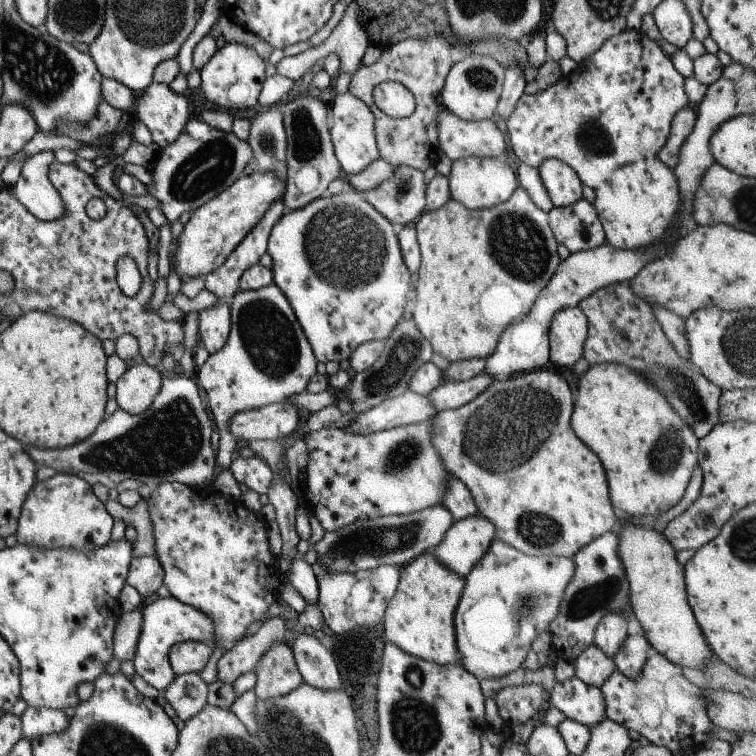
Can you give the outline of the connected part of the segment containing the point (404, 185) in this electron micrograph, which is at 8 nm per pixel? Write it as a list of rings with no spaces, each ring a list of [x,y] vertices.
[[[393,167],[393,176],[363,193],[363,198],[391,225],[411,225],[425,212],[425,180],[419,170]]]

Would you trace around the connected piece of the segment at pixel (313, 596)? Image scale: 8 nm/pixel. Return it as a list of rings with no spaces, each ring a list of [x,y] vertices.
[[[296,553],[291,558],[291,566],[285,572],[286,580],[301,595],[303,601],[316,604],[318,598],[318,587],[313,568],[305,562],[303,555]]]

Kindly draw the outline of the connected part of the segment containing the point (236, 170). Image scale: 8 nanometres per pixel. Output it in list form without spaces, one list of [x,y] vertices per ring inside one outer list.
[[[191,118],[185,126],[185,130],[175,138],[175,142],[171,142],[169,146],[159,150],[149,166],[151,184],[145,186],[147,195],[159,202],[159,210],[161,210],[161,214],[166,220],[165,224],[158,229],[157,276],[167,279],[169,273],[168,248],[171,241],[169,225],[175,222],[183,212],[193,211],[199,206],[203,206],[203,204],[218,196],[225,188],[229,188],[237,178],[240,178],[243,168],[249,164],[249,160],[252,158],[253,152],[245,142],[241,142],[231,132],[221,132],[213,129],[199,118]]]

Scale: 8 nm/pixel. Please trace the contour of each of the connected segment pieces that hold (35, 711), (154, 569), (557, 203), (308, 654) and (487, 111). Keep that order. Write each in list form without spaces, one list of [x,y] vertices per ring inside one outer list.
[[[27,707],[20,716],[22,738],[33,740],[47,734],[65,732],[68,719],[62,710]]]
[[[139,556],[130,561],[125,584],[147,598],[162,586],[163,570],[154,556]]]
[[[549,158],[537,166],[541,184],[553,207],[565,207],[582,199],[583,184],[575,170],[565,162]]]
[[[311,635],[296,636],[292,656],[302,682],[317,690],[343,690],[341,680],[330,652]]]
[[[473,54],[452,64],[440,92],[442,106],[448,113],[465,121],[492,119],[504,82],[504,70],[495,58],[482,54]]]

